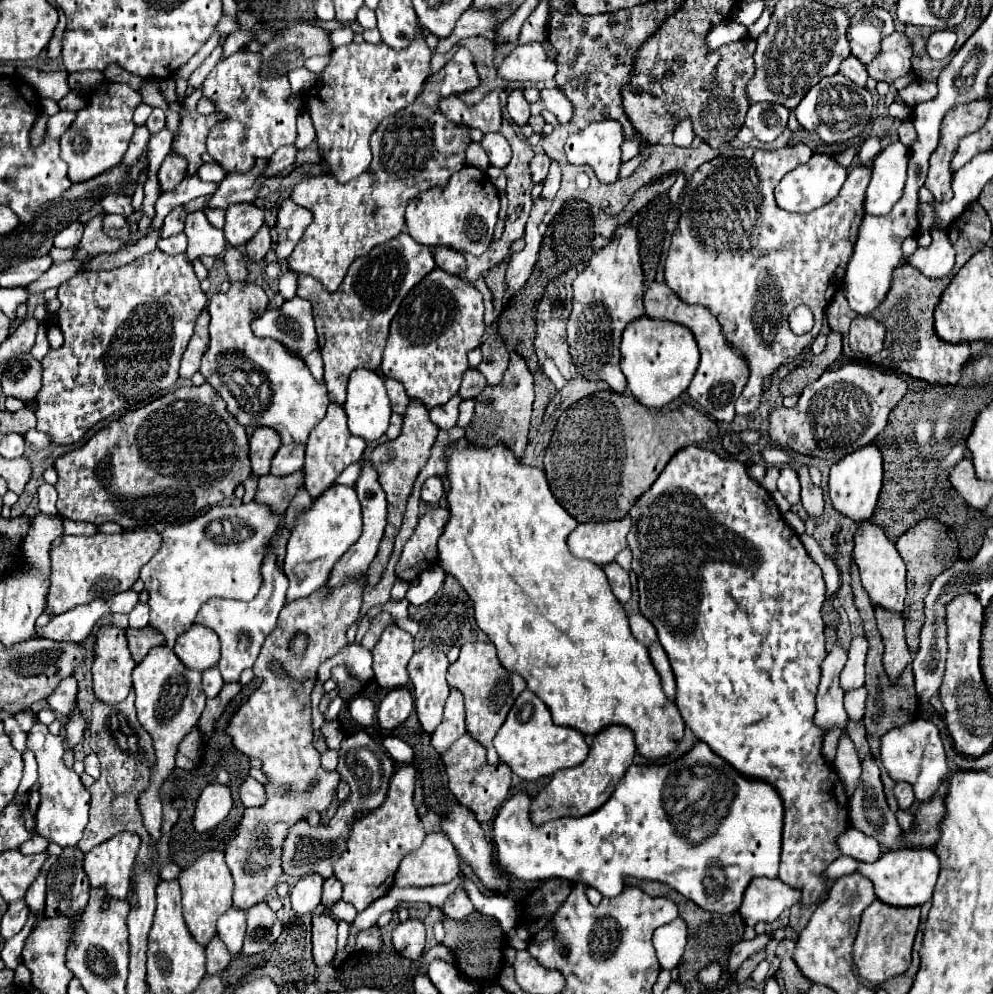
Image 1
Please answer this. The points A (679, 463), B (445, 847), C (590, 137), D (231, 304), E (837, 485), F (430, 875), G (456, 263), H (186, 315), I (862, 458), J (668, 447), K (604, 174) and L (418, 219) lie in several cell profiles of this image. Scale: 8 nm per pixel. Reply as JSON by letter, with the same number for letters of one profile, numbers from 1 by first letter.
{"A":1,"B":2,"C":3,"D":4,"E":5,"F":2,"G":6,"H":7,"I":5,"J":8,"K":3,"L":9}

